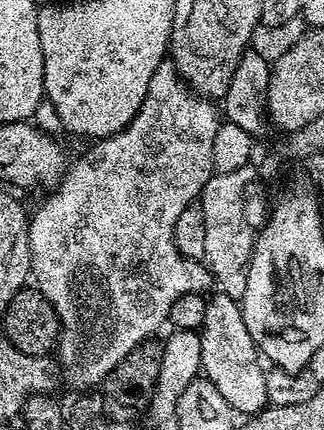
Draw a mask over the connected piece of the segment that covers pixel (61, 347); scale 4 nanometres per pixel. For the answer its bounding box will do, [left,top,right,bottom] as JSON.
[29,60,223,391]

